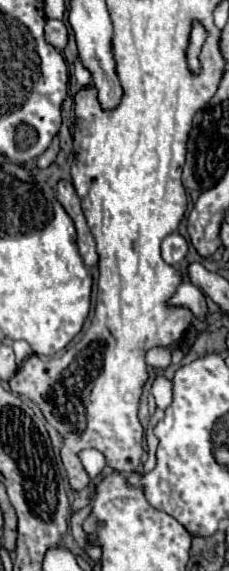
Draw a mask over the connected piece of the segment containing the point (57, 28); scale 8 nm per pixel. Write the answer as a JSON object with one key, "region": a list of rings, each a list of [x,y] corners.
{"region":[[[47,20],[45,34],[47,34],[47,42],[51,42],[51,46],[55,46],[57,50],[63,50],[69,42],[69,32],[61,20]]]}

